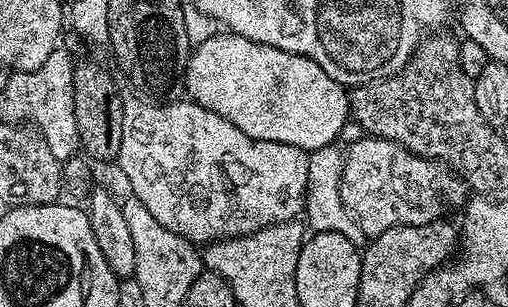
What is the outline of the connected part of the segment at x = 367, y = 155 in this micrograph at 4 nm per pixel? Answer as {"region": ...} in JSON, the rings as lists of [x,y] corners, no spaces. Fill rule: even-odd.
{"region":[[[361,133],[353,137],[355,139],[350,144],[341,148],[340,201],[344,209],[348,209],[352,221],[360,225],[363,236],[377,237],[388,233],[388,229],[396,229],[396,225],[424,225],[437,219],[446,219],[449,211],[459,206],[459,183],[437,164],[418,155],[411,155],[392,141],[374,139],[371,135]]]}

